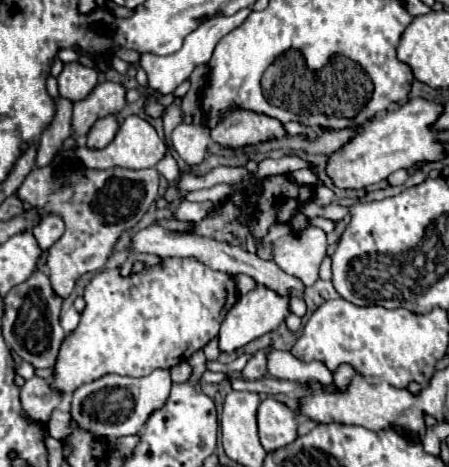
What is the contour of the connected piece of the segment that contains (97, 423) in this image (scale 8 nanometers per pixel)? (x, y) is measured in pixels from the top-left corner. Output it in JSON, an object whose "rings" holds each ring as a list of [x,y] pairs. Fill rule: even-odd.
{"rings":[[[153,370],[149,376],[141,378],[105,374],[99,380],[83,384],[73,392],[71,418],[77,420],[81,428],[91,430],[97,438],[111,442],[121,436],[137,434],[147,422],[147,418],[167,402],[169,392],[171,392],[169,370]]]}

